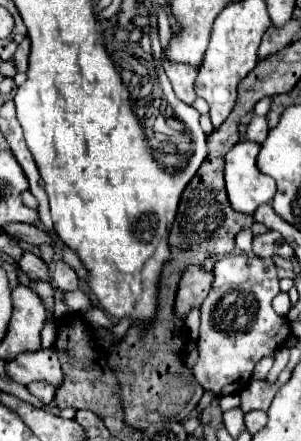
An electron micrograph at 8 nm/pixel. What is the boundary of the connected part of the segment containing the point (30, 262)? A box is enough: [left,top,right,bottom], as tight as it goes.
[17,252,49,282]

